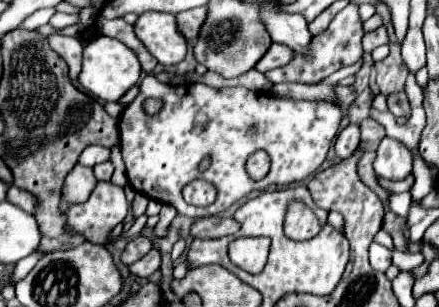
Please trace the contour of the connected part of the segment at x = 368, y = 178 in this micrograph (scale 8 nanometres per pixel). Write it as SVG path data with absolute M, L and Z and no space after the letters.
M373 151L363 153L363 157L361 157L361 161L359 161L359 177L361 177L361 181L363 181L365 185L369 185L369 187L371 187L371 189L378 195L385 209L385 202L389 202L388 198L391 193L382 188L378 183L377 175L373 168L375 158L376 153Z

